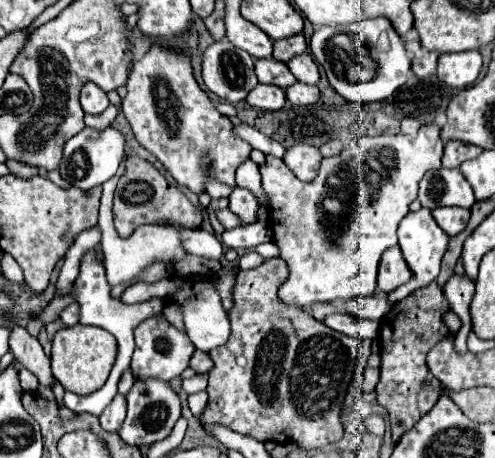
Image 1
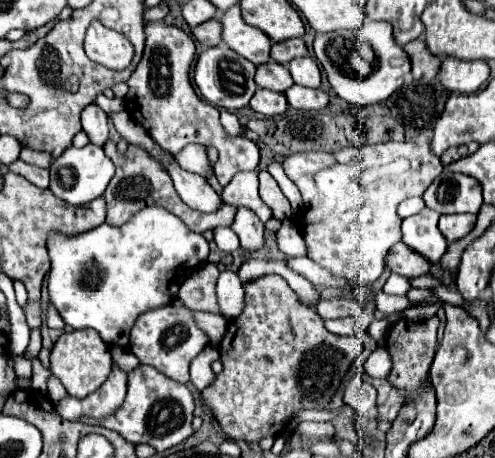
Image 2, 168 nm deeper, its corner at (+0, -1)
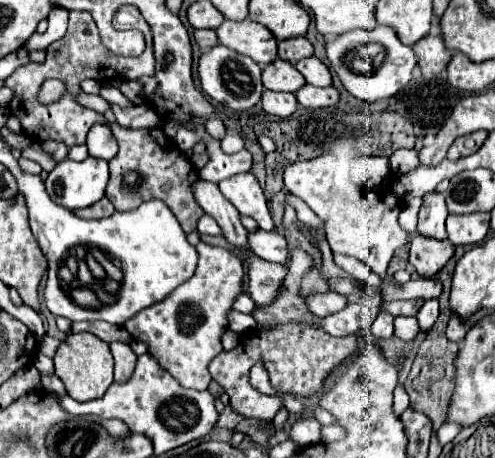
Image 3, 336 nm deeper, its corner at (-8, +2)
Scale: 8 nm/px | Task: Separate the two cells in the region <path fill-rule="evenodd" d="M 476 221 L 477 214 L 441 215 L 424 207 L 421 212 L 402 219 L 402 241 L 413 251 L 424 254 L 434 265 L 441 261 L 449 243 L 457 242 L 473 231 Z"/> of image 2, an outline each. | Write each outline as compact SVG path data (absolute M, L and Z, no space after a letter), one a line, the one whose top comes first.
M424 207L421 212L402 219L401 222L402 241L413 251L424 254L432 265L441 261L449 246L438 229L440 216L438 212Z
M462 213L441 215L438 229L448 243L457 242L473 231L477 221L477 214Z

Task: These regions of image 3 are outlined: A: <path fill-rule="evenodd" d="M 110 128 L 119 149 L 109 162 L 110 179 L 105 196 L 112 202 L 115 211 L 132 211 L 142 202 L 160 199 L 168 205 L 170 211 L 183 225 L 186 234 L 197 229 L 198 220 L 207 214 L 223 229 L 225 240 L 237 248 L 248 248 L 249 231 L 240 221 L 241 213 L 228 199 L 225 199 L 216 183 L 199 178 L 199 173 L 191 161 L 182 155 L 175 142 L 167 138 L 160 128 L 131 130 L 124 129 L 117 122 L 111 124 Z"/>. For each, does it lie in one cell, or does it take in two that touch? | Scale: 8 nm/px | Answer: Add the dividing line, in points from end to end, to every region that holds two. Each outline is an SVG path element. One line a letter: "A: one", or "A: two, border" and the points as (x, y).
A: two, border (198, 178), (191, 184), (190, 188), (193, 198), (205, 213)

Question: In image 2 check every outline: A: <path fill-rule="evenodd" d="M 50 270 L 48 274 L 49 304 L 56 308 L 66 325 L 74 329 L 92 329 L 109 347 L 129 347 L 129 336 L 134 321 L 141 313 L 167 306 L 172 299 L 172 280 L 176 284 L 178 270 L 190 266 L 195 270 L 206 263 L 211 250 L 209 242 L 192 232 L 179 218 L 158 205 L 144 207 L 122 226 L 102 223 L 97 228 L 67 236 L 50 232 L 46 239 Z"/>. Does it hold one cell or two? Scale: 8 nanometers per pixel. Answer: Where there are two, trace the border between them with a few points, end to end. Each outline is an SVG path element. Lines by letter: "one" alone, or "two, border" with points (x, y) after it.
A: one

